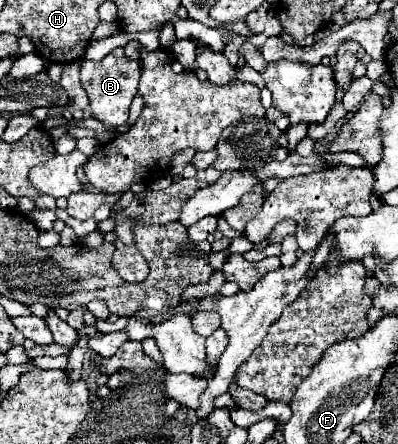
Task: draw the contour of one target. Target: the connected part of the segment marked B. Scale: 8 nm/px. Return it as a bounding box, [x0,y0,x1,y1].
[80,48,140,128]

